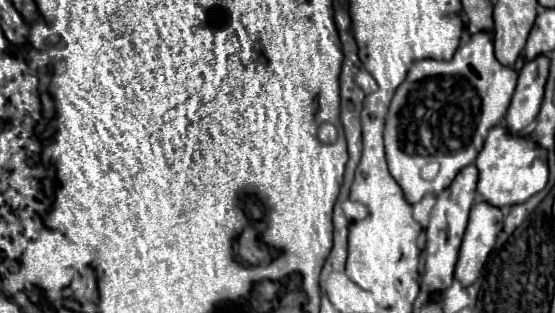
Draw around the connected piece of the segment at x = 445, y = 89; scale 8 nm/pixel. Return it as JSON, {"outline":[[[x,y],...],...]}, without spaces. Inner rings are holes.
{"outline":[[[485,30],[473,34],[467,44],[459,46],[451,60],[425,58],[425,60],[417,60],[411,66],[405,82],[395,90],[385,122],[385,156],[387,156],[389,172],[399,182],[399,186],[405,192],[405,198],[411,204],[419,202],[427,192],[445,190],[463,166],[475,162],[479,150],[483,148],[487,132],[503,122],[515,84],[517,84],[517,72],[511,66],[503,66],[495,58],[491,32]],[[429,162],[439,162],[441,166],[437,178],[431,182],[421,178],[421,168]]]}

